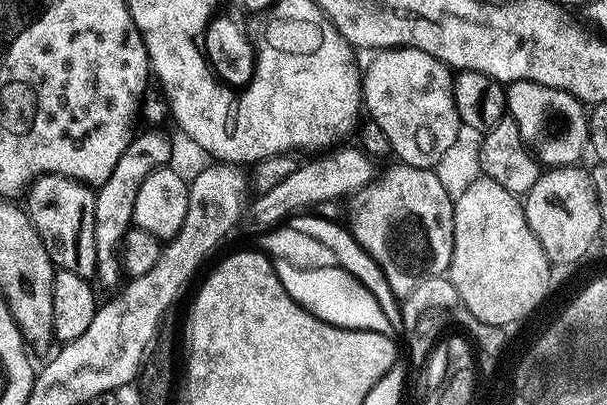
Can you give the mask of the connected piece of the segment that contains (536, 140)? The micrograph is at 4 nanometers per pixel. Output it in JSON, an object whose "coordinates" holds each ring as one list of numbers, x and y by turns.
{"coordinates":[[511,81,505,86,508,115,516,119,527,146,546,167,574,167,590,144,589,120,583,102,562,89,535,81]]}

